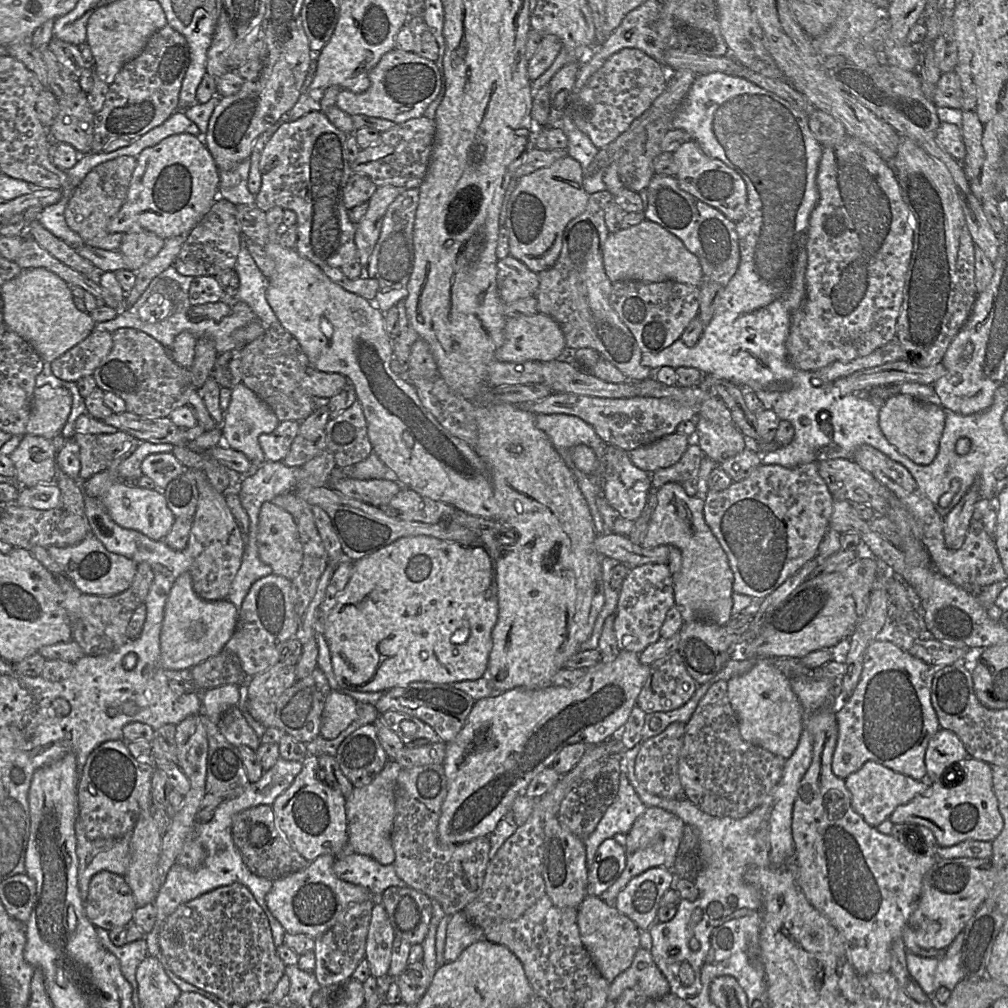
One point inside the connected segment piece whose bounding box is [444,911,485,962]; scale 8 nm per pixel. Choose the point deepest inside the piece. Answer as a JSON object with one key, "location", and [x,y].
{"location":[461,933]}

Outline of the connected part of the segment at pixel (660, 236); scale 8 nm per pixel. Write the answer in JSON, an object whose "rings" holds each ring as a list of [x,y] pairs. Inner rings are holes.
{"rings":[[[649,220],[610,233],[603,247],[603,266],[611,283],[625,280],[644,283],[672,280],[699,287],[704,275],[699,259],[685,247],[682,241]]]}

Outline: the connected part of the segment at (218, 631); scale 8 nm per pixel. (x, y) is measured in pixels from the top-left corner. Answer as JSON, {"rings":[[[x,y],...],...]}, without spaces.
{"rings":[[[182,573],[170,591],[160,635],[159,666],[167,670],[191,669],[220,653],[235,632],[238,610],[225,600],[202,600],[194,591],[191,575]]]}

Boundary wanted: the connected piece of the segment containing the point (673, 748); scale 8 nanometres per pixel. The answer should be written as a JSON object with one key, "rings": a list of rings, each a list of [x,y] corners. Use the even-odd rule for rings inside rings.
{"rings":[[[671,723],[661,734],[641,742],[635,759],[635,775],[640,784],[651,794],[665,799],[686,798],[678,775],[678,760],[683,746],[685,724]]]}

